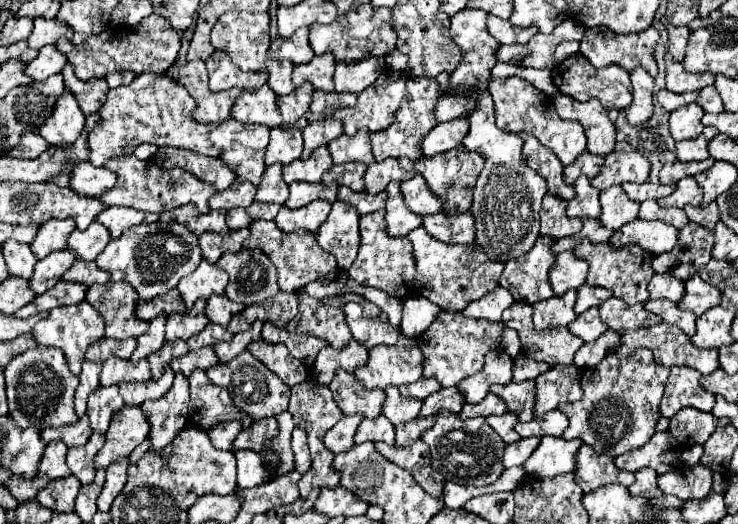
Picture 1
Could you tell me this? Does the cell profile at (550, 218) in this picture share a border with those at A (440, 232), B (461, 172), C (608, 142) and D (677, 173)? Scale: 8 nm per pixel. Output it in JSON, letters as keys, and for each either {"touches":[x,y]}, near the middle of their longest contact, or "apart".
{"A":"apart","B":"apart","C":"apart","D":"apart"}

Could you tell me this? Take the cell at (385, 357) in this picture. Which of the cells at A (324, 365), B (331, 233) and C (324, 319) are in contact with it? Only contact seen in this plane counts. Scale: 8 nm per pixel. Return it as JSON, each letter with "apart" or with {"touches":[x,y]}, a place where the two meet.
{"A":{"touches":[363,366]},"B":"apart","C":"apart"}

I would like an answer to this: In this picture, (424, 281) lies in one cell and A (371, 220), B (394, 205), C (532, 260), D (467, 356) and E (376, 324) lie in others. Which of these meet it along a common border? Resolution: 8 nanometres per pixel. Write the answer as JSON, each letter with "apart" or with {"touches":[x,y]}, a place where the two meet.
{"A":{"touches":[414,263]},"B":{"touches":[413,229]},"C":{"touches":[500,274]},"D":{"touches":[451,311]},"E":"apart"}

